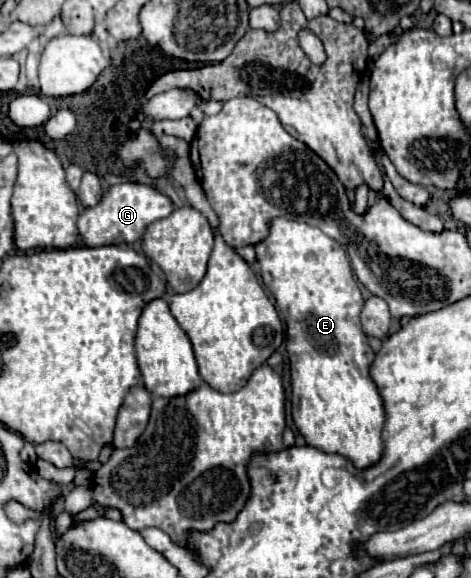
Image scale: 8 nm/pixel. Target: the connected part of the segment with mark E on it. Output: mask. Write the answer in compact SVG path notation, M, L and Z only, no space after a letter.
M276 217L270 223L268 237L254 249L264 287L274 295L276 305L286 321L286 351L292 379L292 419L298 431L304 435L308 445L314 445L324 453L340 453L352 459L352 463L356 463L360 469L376 463L384 449L382 427L386 415L384 403L368 373L374 353L360 327L364 299L354 283L350 259L344 247L332 237L324 235L318 227Z

